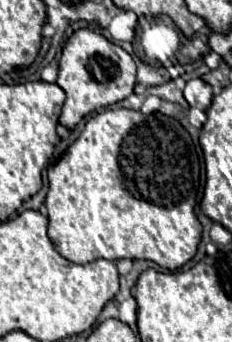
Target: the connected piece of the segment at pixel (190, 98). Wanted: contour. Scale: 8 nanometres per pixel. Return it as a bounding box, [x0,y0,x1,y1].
[183,78,213,110]

